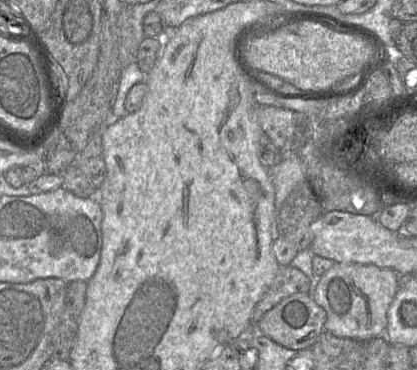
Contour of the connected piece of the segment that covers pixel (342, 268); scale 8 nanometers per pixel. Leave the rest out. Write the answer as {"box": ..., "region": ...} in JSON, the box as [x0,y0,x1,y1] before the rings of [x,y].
{"box":[311,263,399,341],"region":[[[335,263],[316,278],[311,296],[327,314],[324,331],[340,338],[369,341],[382,336],[387,327],[387,312],[399,285],[399,274],[389,268],[356,263]]]}

